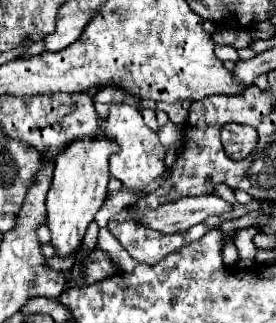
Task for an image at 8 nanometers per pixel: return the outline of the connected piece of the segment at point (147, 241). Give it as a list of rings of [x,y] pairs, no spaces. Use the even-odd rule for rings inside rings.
[[[122,210],[116,218],[112,218],[108,222],[108,230],[132,258],[144,264],[154,264],[202,236],[198,226],[186,234],[160,234],[156,230],[148,230],[146,226],[140,226],[132,214],[128,214],[128,210]]]

